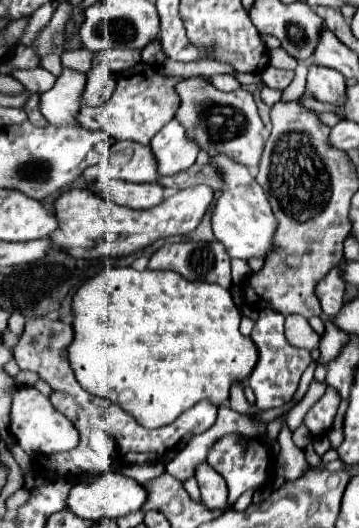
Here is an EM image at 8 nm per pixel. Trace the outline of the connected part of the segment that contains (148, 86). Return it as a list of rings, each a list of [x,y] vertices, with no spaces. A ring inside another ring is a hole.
[[[137,63],[129,71],[117,75],[115,93],[97,107],[83,107],[77,113],[77,123],[89,131],[105,131],[115,141],[129,139],[141,145],[149,145],[149,141],[173,119],[175,109],[179,107],[179,97],[175,93],[175,83],[181,79],[169,79],[155,71],[155,67]]]

